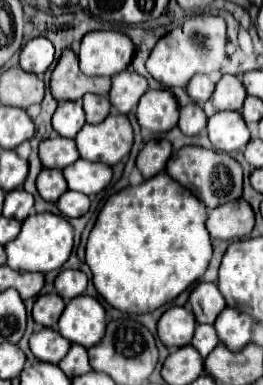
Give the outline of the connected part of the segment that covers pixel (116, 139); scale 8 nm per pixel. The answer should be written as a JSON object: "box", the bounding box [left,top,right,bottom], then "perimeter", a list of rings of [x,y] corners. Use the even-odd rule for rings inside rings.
{"box":[74,114,132,166],"perimeter":[[[110,114],[100,124],[84,124],[74,140],[80,158],[114,166],[130,154],[132,126],[124,114]]]}

